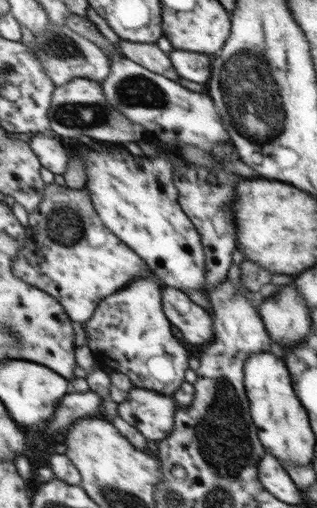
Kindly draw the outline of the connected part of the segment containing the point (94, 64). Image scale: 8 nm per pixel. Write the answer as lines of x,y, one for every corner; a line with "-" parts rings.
49,21
46,30
41,34
35,34
35,41
39,50
30,49
35,58
43,64
43,70
47,76
51,76
51,82
55,87
61,87
75,78
86,78
95,82
103,82
111,71
111,61
99,46
86,37
79,35
67,25
62,26

